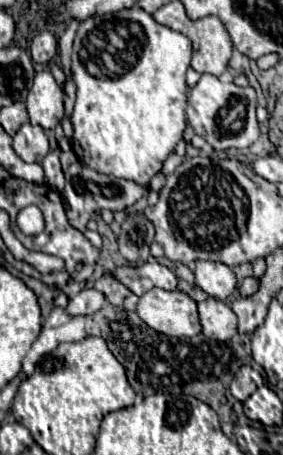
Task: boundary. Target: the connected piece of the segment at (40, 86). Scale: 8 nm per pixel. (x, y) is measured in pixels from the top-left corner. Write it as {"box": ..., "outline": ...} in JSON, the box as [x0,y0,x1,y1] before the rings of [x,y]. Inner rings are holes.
{"box":[26,70,64,130],"outline":[[[44,70],[34,78],[34,86],[26,98],[30,124],[38,124],[44,130],[54,128],[64,118],[64,90],[56,84],[54,76]]]}

